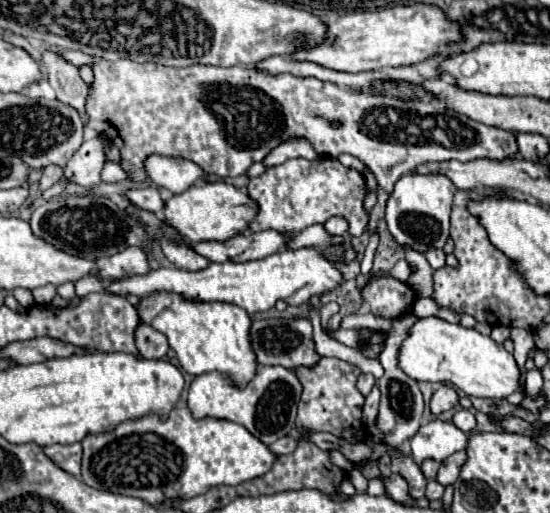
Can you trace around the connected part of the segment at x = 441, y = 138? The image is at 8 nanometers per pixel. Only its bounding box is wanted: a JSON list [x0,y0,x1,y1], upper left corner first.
[85,58,517,192]

